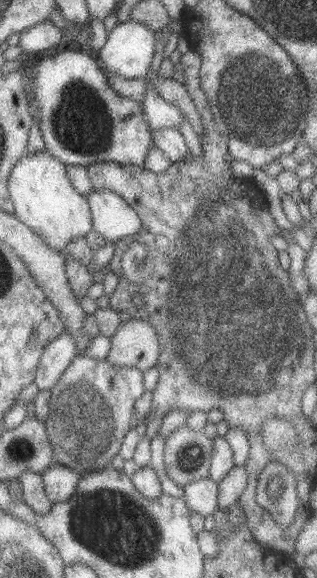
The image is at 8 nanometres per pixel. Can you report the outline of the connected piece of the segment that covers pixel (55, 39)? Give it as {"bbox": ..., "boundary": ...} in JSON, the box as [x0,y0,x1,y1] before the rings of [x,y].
{"bbox":[17,21,62,56],"boundary":[[[49,21],[37,23],[35,26],[18,33],[17,46],[22,55],[30,56],[33,52],[48,50],[60,42],[62,31]]]}

